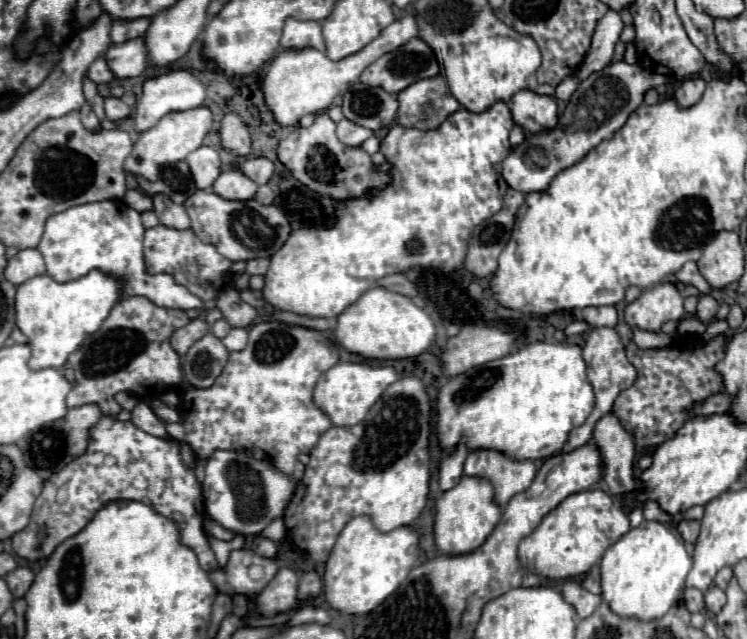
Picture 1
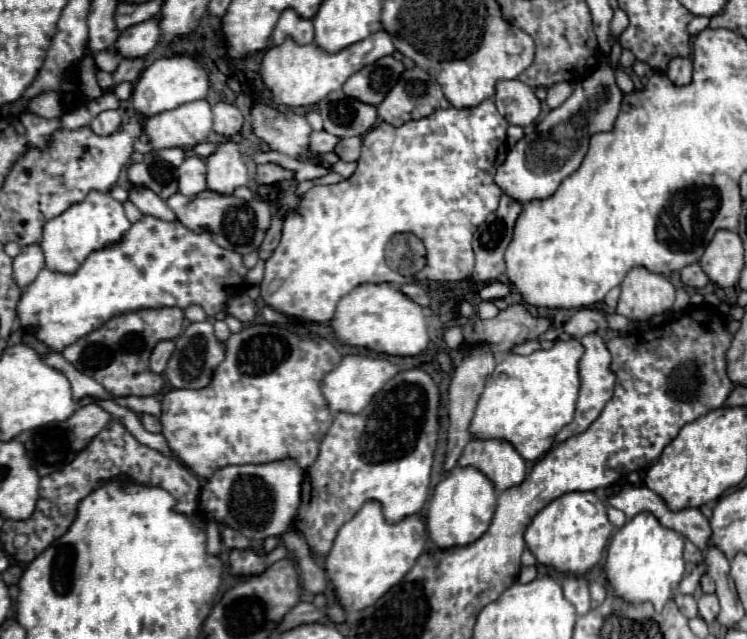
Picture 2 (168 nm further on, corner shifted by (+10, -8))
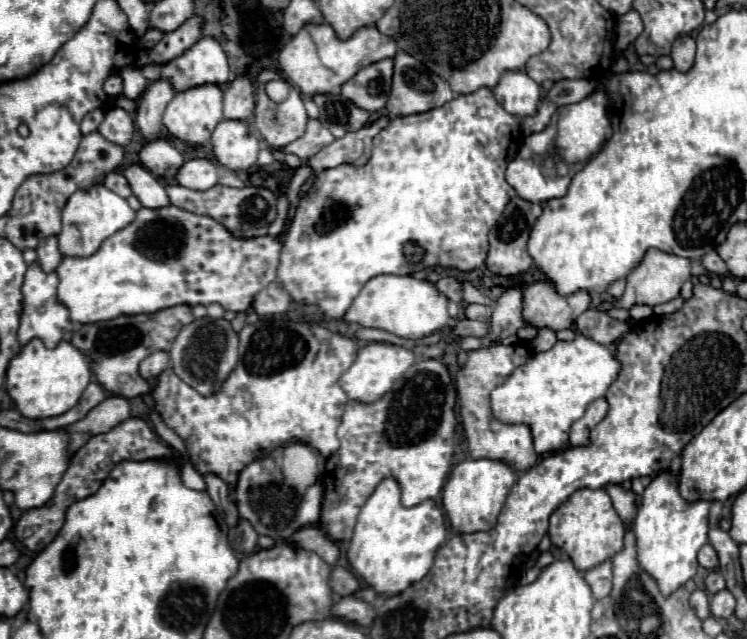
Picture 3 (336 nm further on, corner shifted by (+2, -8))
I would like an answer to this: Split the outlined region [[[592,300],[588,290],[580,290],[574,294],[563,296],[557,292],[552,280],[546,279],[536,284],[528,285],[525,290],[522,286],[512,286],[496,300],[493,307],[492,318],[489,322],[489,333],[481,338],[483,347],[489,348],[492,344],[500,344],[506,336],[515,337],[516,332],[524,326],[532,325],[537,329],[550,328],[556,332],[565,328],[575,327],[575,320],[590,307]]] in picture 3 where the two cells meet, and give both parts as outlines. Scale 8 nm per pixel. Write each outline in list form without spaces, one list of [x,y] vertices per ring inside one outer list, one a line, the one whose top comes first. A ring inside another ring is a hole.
[[[546,279],[536,284],[528,285],[524,291],[523,315],[529,325],[541,328],[550,328],[556,332],[565,330],[565,328],[575,327],[575,320],[590,307],[592,300],[591,293],[588,290],[580,290],[574,294],[563,296],[557,292],[552,280]]]
[[[512,286],[496,300],[492,318],[489,322],[489,333],[481,338],[483,347],[500,344],[506,336],[515,337],[516,332],[524,326],[529,326],[523,315],[524,291],[522,286]]]

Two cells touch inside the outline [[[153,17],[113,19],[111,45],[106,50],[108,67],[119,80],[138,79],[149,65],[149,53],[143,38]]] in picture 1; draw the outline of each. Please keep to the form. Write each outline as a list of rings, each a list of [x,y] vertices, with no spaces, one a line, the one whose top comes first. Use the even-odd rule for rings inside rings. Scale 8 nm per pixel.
[[[153,17],[113,19],[110,32],[111,43],[122,44],[131,38],[144,37],[152,20]]]
[[[142,36],[122,44],[111,43],[104,55],[108,67],[119,80],[134,80],[132,76],[138,79],[149,65],[149,53]]]

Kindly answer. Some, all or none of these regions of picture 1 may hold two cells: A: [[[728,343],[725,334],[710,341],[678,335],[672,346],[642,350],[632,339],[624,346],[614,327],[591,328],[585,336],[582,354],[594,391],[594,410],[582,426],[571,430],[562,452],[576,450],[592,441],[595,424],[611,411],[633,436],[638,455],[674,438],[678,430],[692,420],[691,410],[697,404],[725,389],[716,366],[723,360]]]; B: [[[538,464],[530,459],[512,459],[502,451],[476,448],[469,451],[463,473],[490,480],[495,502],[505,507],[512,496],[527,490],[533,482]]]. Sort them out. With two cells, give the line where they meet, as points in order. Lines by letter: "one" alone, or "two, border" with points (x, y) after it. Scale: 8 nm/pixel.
A: two, border (625, 346), (624, 353), (635, 369), (636, 376), (635, 380), (615, 398), (613, 410)
B: one

